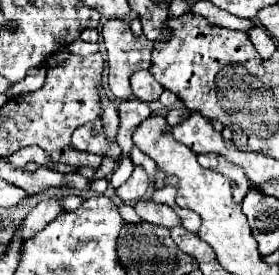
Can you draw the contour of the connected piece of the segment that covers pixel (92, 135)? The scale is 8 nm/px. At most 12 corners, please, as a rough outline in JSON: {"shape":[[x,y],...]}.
{"shape":[[101,120],[73,132],[73,148],[121,158],[121,146],[109,140]]}

